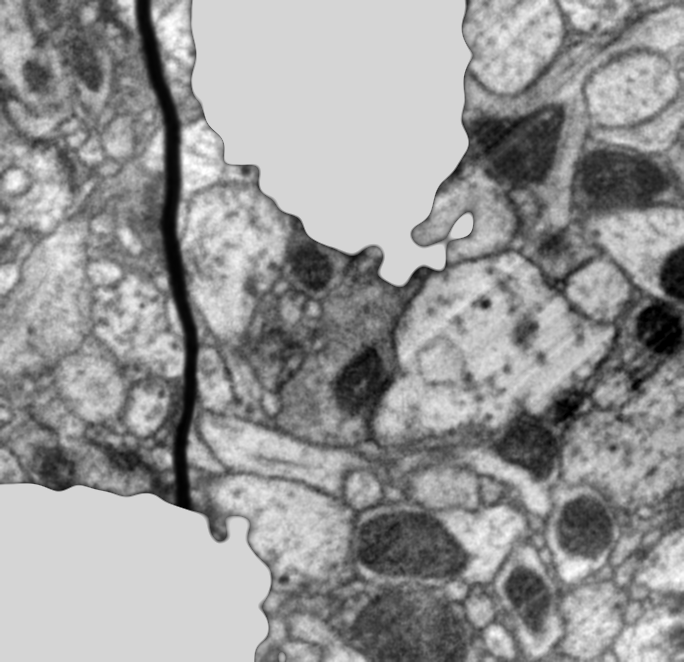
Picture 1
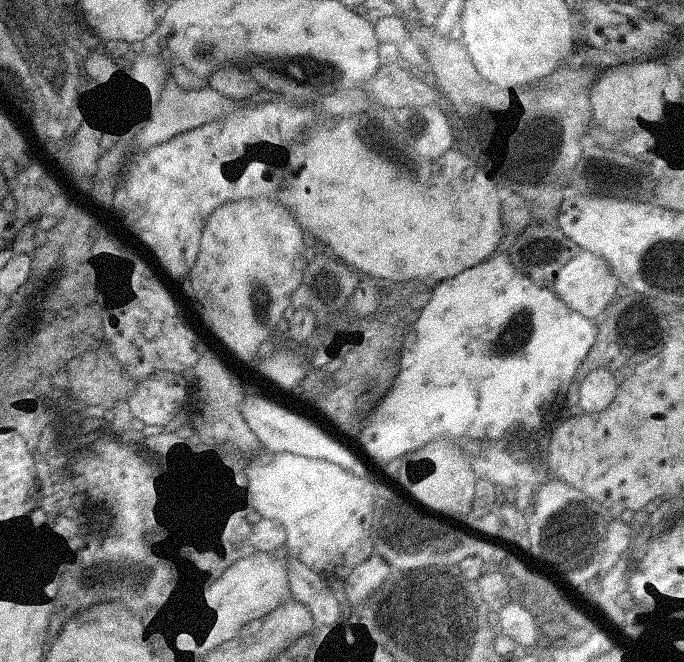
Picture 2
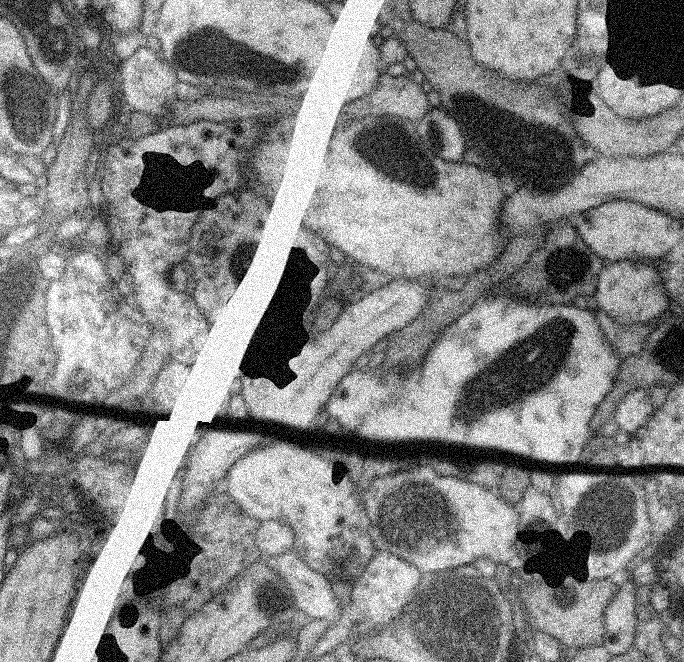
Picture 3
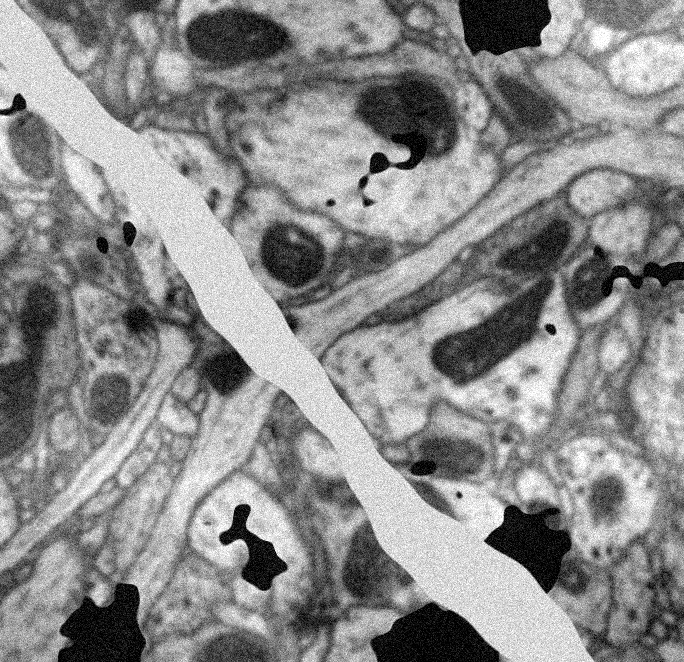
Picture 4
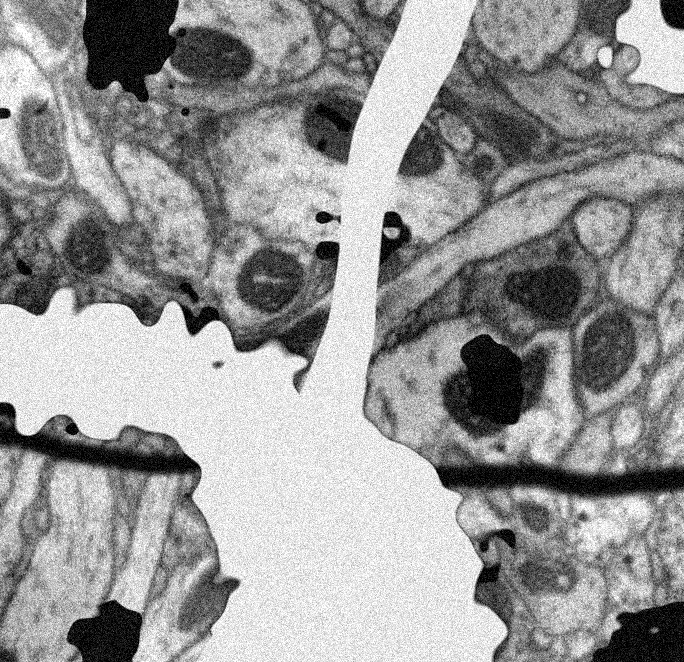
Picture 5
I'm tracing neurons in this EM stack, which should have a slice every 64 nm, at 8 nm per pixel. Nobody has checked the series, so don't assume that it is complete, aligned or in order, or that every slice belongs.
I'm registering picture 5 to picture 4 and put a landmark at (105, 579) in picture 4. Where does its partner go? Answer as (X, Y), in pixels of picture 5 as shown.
(119, 518)

